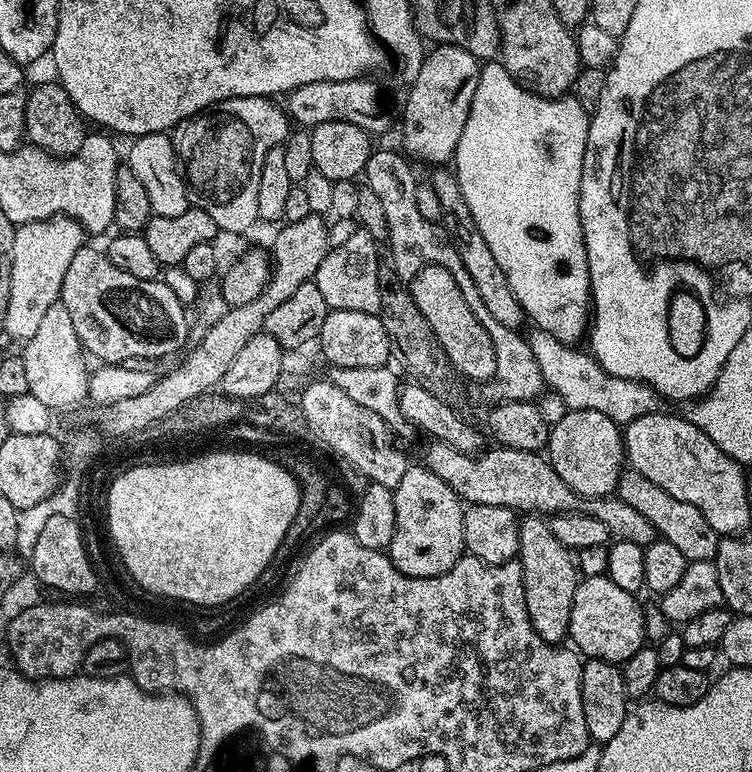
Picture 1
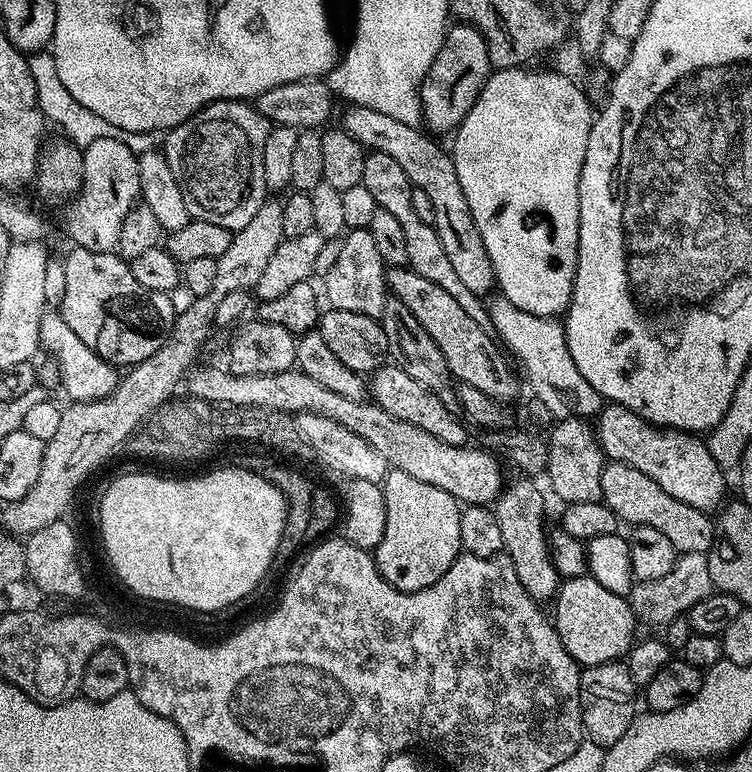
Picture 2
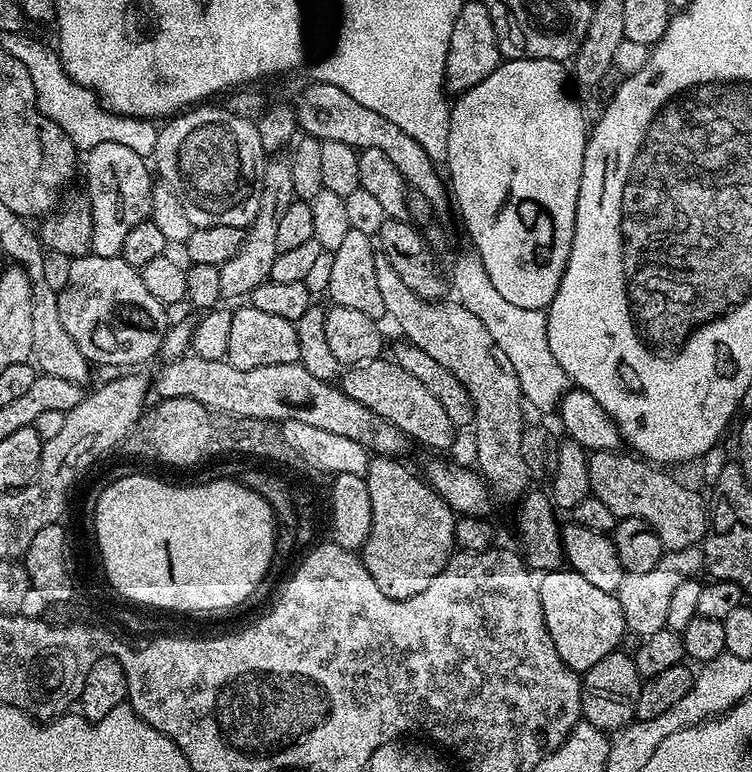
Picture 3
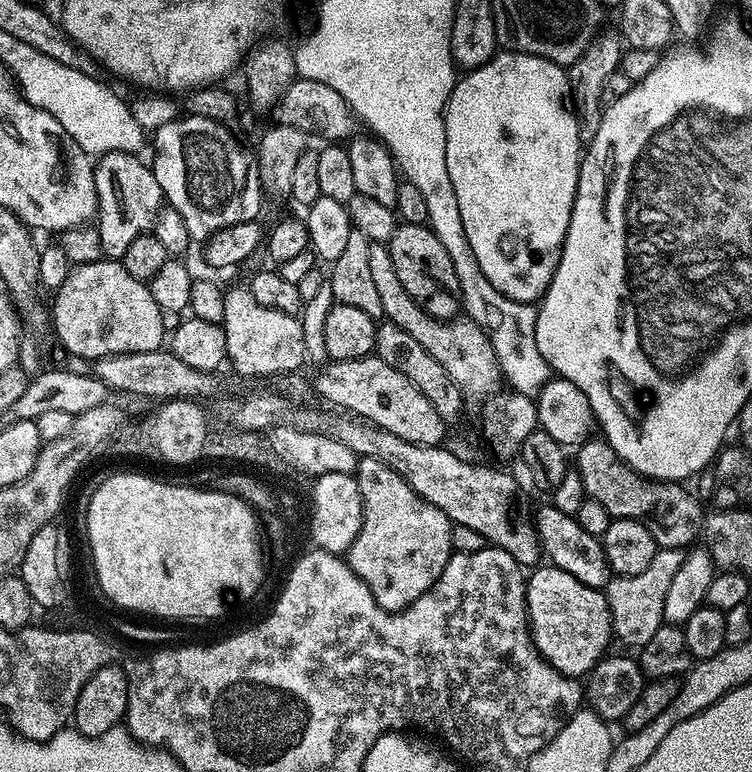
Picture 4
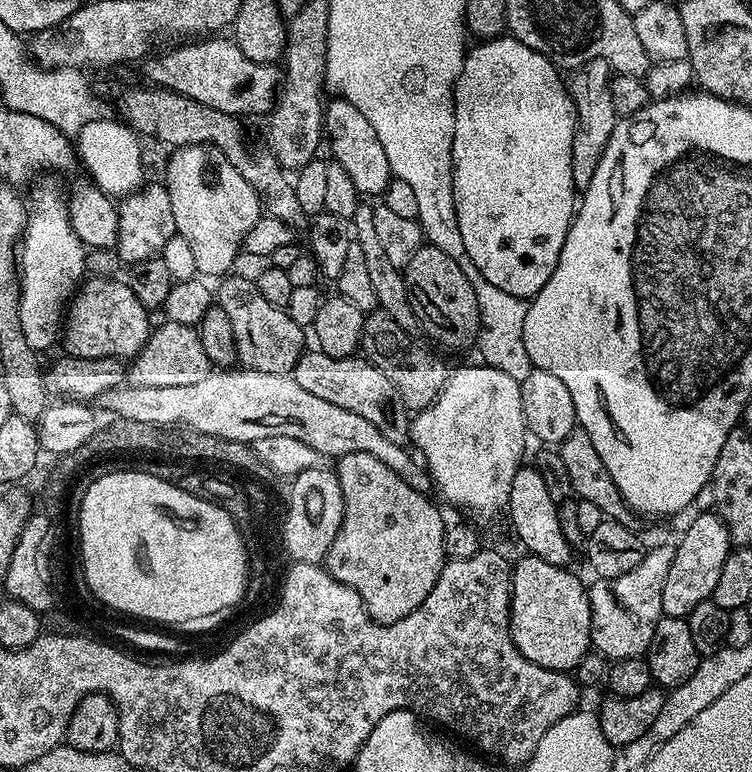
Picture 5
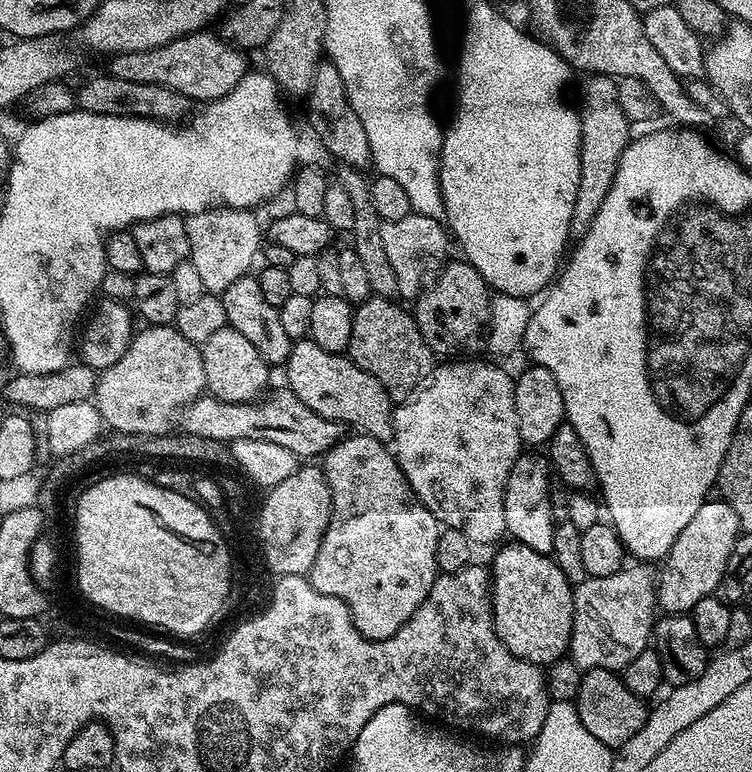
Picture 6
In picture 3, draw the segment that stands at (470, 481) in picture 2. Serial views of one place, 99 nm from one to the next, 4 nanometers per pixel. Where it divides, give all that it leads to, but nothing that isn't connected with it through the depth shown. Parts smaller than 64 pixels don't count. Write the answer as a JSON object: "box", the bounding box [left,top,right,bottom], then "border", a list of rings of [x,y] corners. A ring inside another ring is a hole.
{"box":[152,354,410,458],"border":[[[185,354],[166,363],[152,382],[155,395],[157,392],[157,397],[161,399],[184,397],[213,410],[240,417],[307,422],[310,426],[318,426],[318,430],[342,434],[342,438],[350,438],[378,456],[400,458],[410,447],[408,435],[398,430],[394,422],[386,422],[386,418],[374,414],[374,410],[366,410],[362,402],[354,402],[354,398],[344,393],[343,387],[314,378],[314,374],[310,374],[310,370],[303,368],[299,362],[239,370],[225,359],[204,359],[195,354]]]}

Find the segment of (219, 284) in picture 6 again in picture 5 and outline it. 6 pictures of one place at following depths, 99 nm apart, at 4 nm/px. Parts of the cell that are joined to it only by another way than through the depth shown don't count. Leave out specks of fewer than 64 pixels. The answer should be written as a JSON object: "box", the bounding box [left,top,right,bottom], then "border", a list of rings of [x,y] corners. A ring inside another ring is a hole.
{"box":[166,144,261,277],"border":[[[185,144],[172,153],[168,160],[166,187],[170,206],[174,206],[176,231],[190,242],[201,277],[223,277],[233,271],[232,263],[236,255],[241,255],[246,234],[250,234],[254,222],[261,218],[258,194],[215,144]]]}

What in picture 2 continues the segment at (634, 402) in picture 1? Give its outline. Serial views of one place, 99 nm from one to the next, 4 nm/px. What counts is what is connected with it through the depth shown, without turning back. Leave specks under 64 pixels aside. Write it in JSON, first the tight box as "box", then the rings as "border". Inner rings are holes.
{"box":[487,298,602,420],"border":[[[503,298],[493,299],[491,303],[487,305],[492,319],[491,331],[513,357],[516,355],[520,359],[519,367],[526,384],[528,379],[528,384],[532,387],[531,395],[541,399],[556,420],[568,420],[571,416],[595,417],[602,407],[602,398],[598,390],[594,390],[594,386],[590,386],[590,382],[582,378],[578,366],[574,366],[563,323],[551,316],[539,316],[526,310],[518,310],[514,302]]]}

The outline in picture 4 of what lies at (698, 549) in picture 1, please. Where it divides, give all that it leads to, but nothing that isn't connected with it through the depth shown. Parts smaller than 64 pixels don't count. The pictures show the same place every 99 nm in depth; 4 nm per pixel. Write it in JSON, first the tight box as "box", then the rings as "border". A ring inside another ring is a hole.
{"box":[574,438,706,549],"border":[[[589,438],[575,452],[574,471],[582,478],[587,499],[600,503],[617,520],[642,522],[642,526],[654,534],[654,542],[661,548],[687,549],[697,543],[706,512],[703,507],[700,509],[699,502],[684,489],[687,487],[683,483],[649,480],[639,476],[620,461],[603,438]]]}

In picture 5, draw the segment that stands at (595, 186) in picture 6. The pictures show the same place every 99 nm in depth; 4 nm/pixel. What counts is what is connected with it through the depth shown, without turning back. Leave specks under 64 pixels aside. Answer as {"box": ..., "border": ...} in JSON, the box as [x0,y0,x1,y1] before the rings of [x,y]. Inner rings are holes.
{"box":[566,60,618,190],"border":[[[591,60],[581,68],[575,69],[571,73],[572,80],[570,76],[566,84],[576,118],[574,142],[570,150],[570,170],[572,181],[578,190],[590,186],[590,178],[594,178],[594,170],[598,168],[602,150],[606,148],[606,142],[610,142],[610,134],[614,134],[618,117],[614,110],[614,102],[610,102],[610,82],[613,75],[611,66],[605,60]]]}

